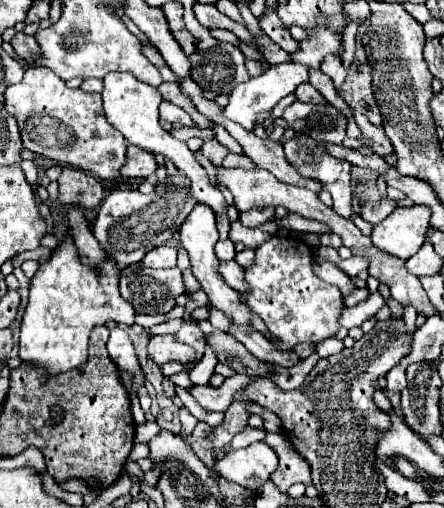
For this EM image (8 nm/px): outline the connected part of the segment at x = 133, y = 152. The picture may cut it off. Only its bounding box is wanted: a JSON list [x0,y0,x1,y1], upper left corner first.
[121,146,157,178]

